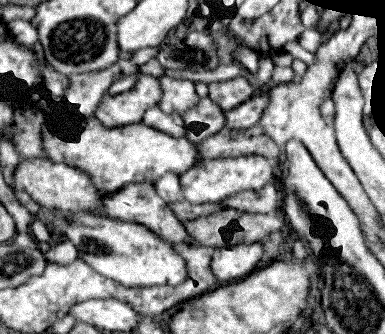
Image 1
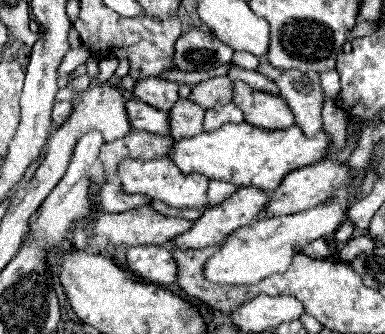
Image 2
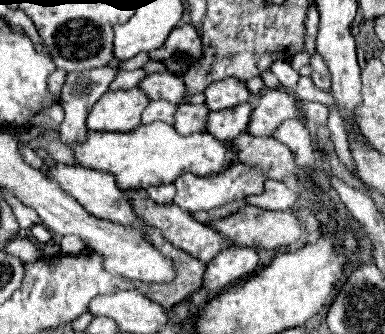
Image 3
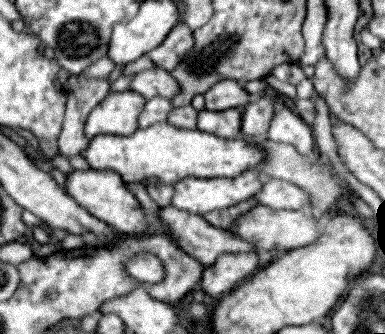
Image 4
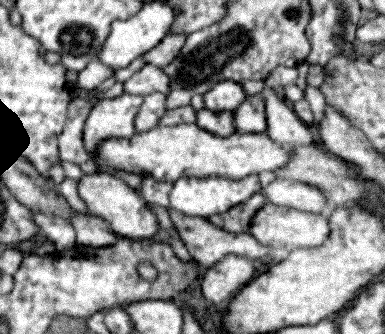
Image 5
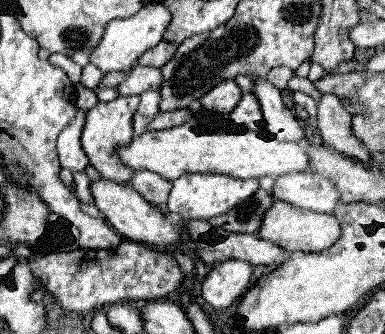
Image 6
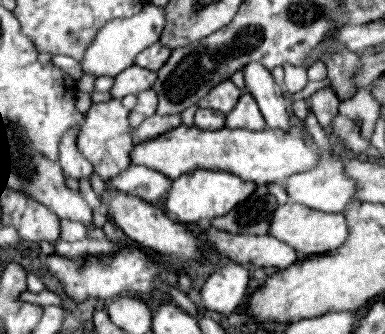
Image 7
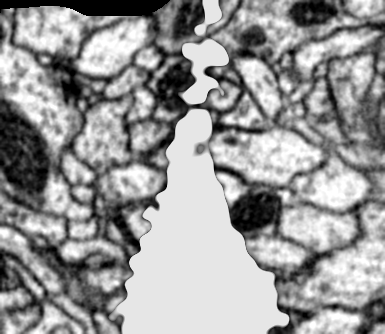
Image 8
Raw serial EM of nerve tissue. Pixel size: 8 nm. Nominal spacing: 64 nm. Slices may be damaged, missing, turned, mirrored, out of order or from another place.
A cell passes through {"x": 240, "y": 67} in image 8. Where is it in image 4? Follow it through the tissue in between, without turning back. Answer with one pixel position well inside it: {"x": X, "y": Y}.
{"x": 286, "y": 128}

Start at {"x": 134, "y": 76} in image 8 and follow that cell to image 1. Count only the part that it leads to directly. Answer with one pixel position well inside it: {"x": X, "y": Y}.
{"x": 179, "y": 95}

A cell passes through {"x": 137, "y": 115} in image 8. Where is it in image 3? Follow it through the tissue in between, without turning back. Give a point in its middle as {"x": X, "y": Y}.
{"x": 158, "y": 111}

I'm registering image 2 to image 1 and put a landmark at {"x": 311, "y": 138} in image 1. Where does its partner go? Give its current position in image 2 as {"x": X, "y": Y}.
{"x": 73, "y": 138}

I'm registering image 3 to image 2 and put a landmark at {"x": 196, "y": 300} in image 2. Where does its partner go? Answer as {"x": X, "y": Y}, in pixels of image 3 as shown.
{"x": 188, "y": 300}

